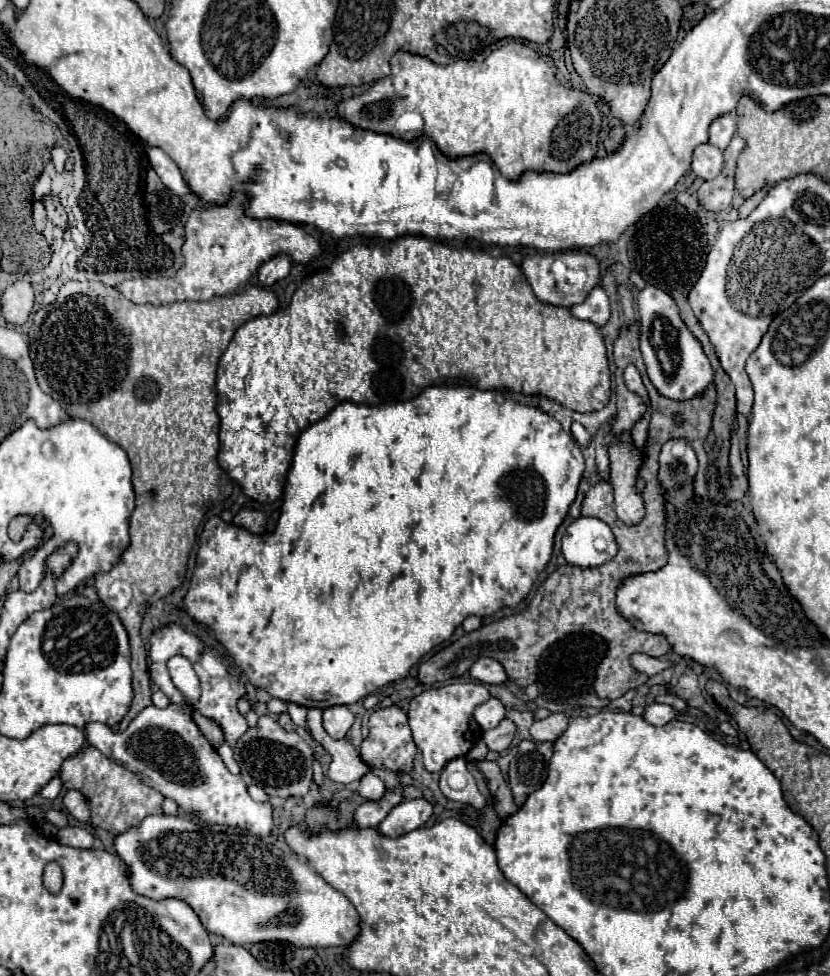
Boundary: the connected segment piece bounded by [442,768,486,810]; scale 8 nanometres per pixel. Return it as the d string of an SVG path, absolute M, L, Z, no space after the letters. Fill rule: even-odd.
M466 768L466 786L464 786L464 790L454 790L454 788L450 788L448 780L442 778L442 792L444 792L444 796L450 798L450 800L460 800L460 802L470 804L470 806L474 806L474 808L478 808L478 810L486 806L486 798L480 794L480 790L478 790L478 786L476 786L476 780L474 780L472 774L468 772L468 768Z

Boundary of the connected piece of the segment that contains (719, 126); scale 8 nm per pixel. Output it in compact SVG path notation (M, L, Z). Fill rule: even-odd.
M734 114L718 116L718 120L714 120L714 124L710 124L710 144L724 150L730 144L734 132L736 132Z

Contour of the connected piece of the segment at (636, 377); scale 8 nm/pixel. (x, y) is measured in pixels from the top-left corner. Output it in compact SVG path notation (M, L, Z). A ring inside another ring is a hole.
M630 364L630 366L624 370L624 382L626 382L626 388L628 388L628 390L636 392L638 396L642 396L642 400L648 404L648 392L646 392L642 378L640 378L640 372L636 370L636 366Z

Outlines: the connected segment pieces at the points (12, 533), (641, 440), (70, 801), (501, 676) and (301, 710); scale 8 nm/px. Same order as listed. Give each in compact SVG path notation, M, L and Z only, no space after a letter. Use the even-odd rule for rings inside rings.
M16 516L9 526L9 537L15 541L19 541L23 534L26 532L26 528L32 524L33 518L30 516Z
M646 412L646 416L636 422L636 426L632 428L632 444L642 450L644 444L646 444L646 438L648 438L648 422L650 422L650 412Z
M68 790L64 796L64 806L66 810L78 820L78 822L88 822L90 820L90 808L86 798L78 790Z
M478 658L470 668L470 676L484 684L502 684L508 678L504 666L494 658Z
M288 704L288 714L290 718L300 726L300 728L306 728L306 708L304 706L298 706L298 704Z

